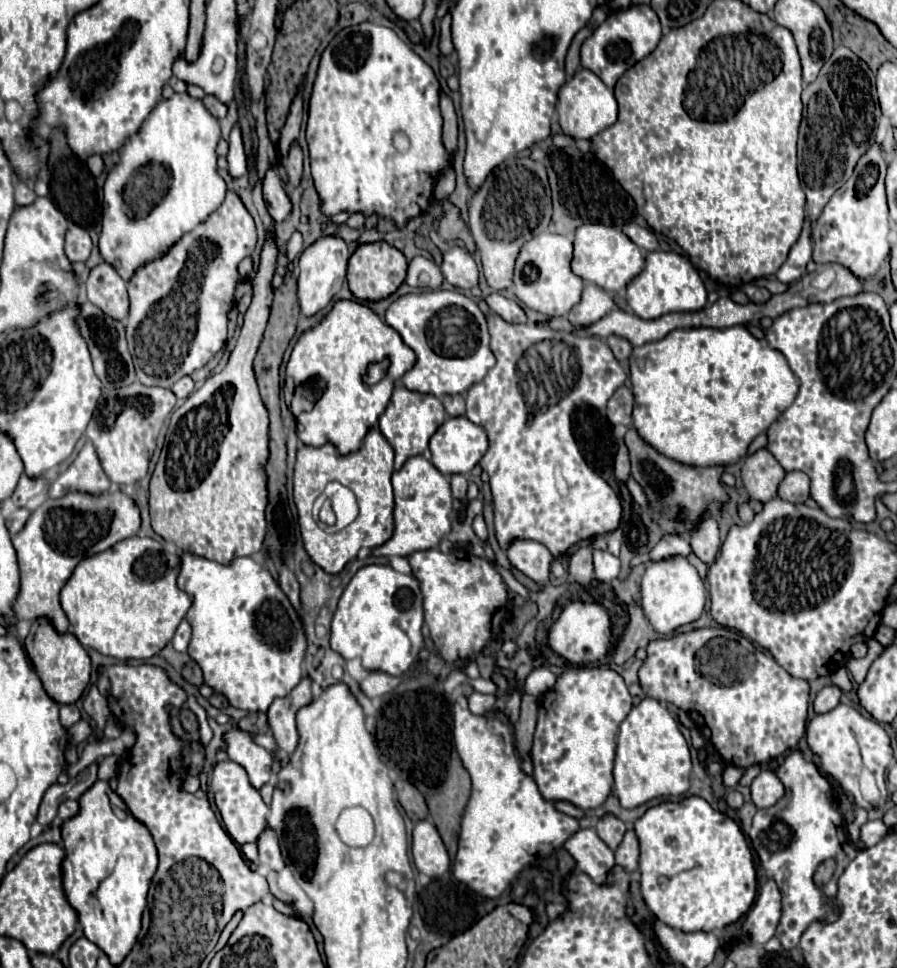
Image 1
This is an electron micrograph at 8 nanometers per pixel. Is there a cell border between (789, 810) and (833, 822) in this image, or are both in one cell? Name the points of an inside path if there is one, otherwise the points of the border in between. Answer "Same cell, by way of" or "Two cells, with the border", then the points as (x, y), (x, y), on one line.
Same cell, by way of (832, 814)

